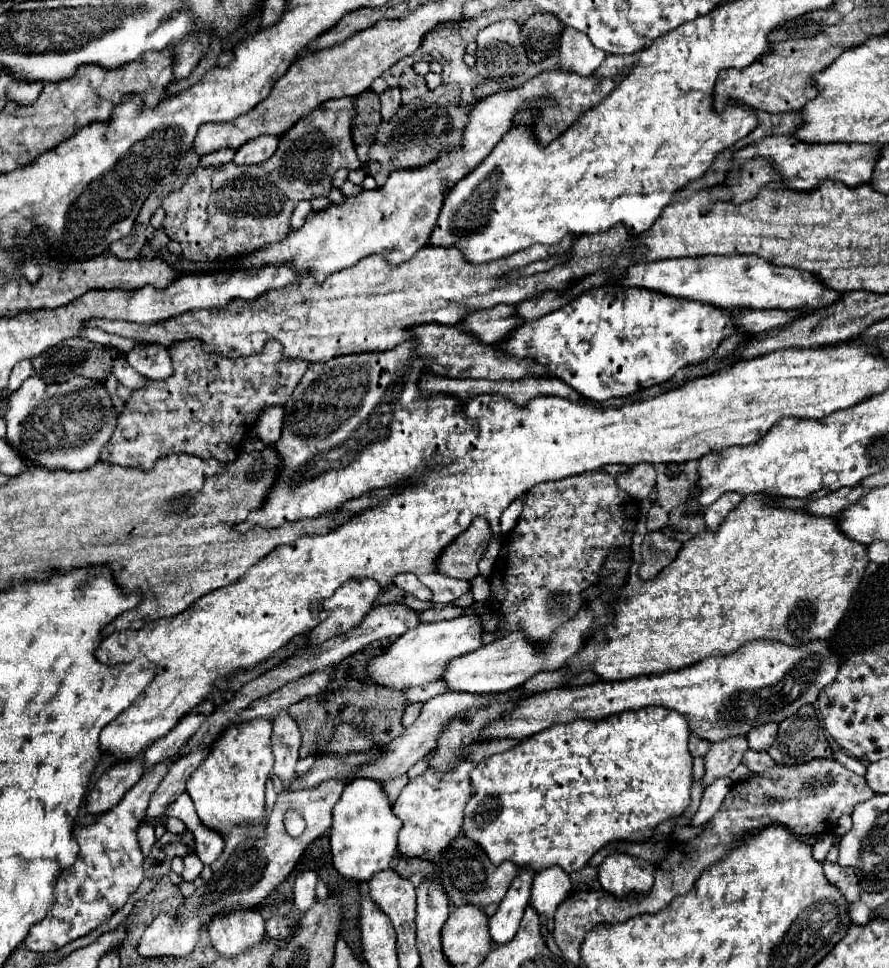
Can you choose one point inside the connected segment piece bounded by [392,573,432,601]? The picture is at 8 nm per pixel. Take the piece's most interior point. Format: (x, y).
(409, 582)

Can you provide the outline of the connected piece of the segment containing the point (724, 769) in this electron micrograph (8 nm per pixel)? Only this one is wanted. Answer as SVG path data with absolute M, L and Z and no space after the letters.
M746 735L730 737L724 741L712 743L710 751L706 753L706 773L704 773L704 785L710 785L718 777L730 775L736 765L740 765L744 751L748 749Z

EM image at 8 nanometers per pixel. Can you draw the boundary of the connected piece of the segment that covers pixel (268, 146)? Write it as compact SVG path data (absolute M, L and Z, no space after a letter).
M262 135L258 139L252 139L250 143L242 145L232 163L234 165L250 165L250 163L262 163L266 161L278 147L278 137L272 137L272 135Z

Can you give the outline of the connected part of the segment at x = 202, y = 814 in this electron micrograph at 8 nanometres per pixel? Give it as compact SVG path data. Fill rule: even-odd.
M264 717L226 727L226 731L214 741L210 755L186 783L186 791L194 801L200 821L212 829L226 833L226 849L211 865L214 872L223 867L230 857L230 849L234 849L242 839L264 835L264 787L274 767L270 731L272 723ZM242 823L254 823L254 827L244 829L240 827Z

